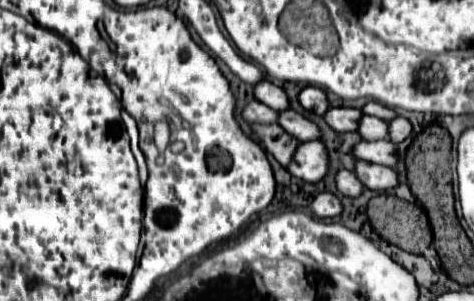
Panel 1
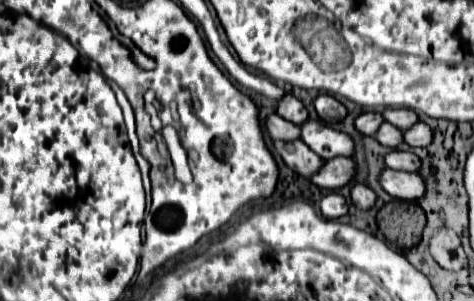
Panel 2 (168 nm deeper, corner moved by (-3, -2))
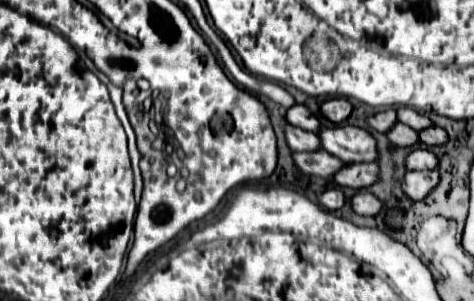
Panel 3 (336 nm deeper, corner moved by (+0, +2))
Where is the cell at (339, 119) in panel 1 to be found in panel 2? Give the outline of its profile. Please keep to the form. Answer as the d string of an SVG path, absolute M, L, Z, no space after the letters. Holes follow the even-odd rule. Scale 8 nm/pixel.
M366 112L366 114L360 114L356 118L356 128L358 128L358 132L362 132L366 136L374 136L382 122L384 122L382 114L378 114L378 112Z

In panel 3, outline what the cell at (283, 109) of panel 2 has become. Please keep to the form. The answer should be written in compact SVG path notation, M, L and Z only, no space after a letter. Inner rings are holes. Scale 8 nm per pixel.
M293 104L287 110L287 122L297 126L297 128L309 130L309 132L317 132L319 130L319 120L303 104Z

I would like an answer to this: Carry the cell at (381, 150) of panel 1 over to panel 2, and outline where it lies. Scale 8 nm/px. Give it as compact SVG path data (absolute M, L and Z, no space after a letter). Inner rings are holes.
M392 150L386 156L386 166L392 170L404 170L404 172L418 172L420 170L420 158L410 150Z

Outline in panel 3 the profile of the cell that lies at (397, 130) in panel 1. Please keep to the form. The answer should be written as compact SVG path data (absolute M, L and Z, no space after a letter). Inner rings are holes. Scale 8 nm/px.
M431 126L431 128L425 128L425 130L419 130L419 140L427 146L445 144L447 142L447 132L437 128L437 126Z

